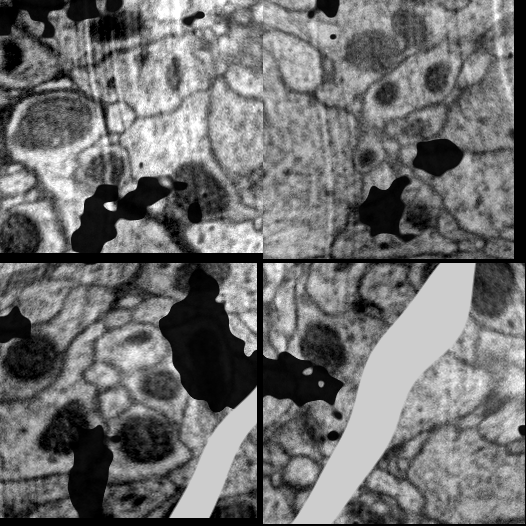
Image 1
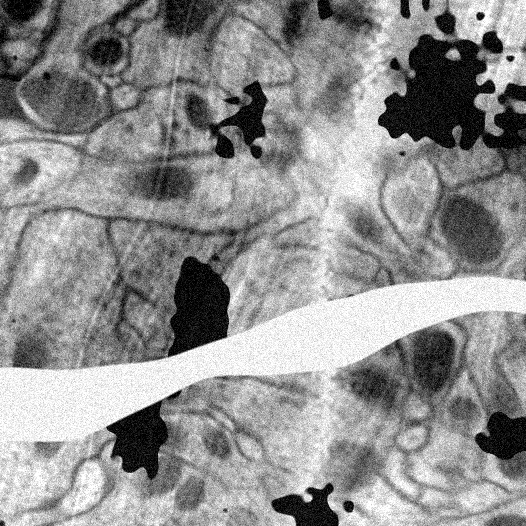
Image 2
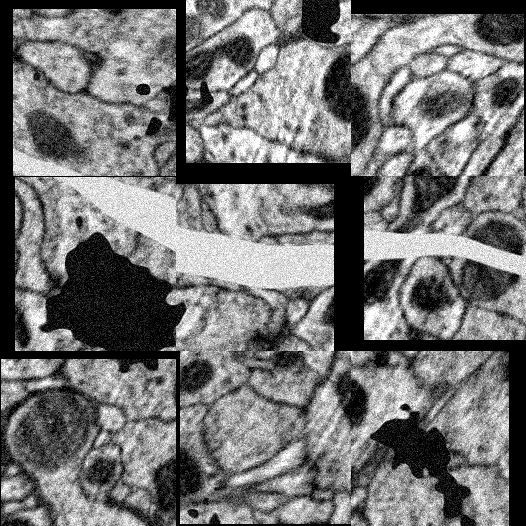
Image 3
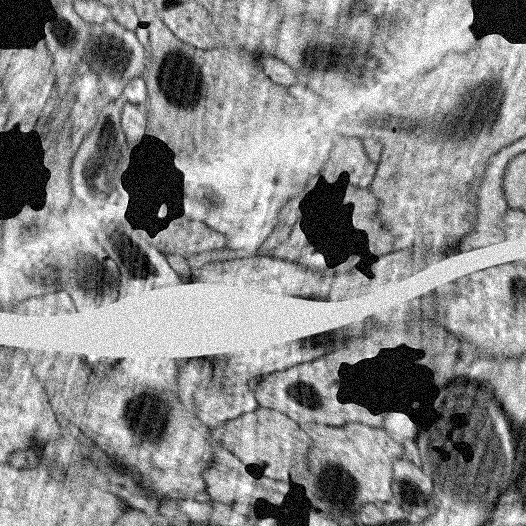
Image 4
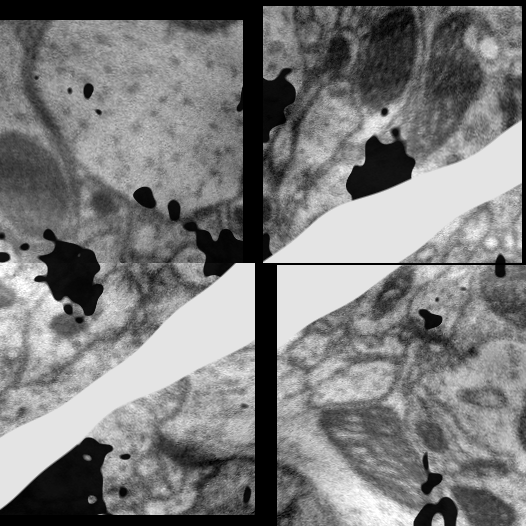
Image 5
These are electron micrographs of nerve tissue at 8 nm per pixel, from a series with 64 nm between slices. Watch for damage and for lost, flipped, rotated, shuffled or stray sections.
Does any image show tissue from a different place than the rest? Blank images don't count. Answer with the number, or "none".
5

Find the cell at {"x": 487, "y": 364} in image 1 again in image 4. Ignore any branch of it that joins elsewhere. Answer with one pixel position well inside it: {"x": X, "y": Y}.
{"x": 96, "y": 280}

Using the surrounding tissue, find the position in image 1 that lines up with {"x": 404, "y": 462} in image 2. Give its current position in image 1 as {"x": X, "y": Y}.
{"x": 89, "y": 355}

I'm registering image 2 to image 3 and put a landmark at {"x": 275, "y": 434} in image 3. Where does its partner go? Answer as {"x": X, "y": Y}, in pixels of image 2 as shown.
{"x": 264, "y": 51}

